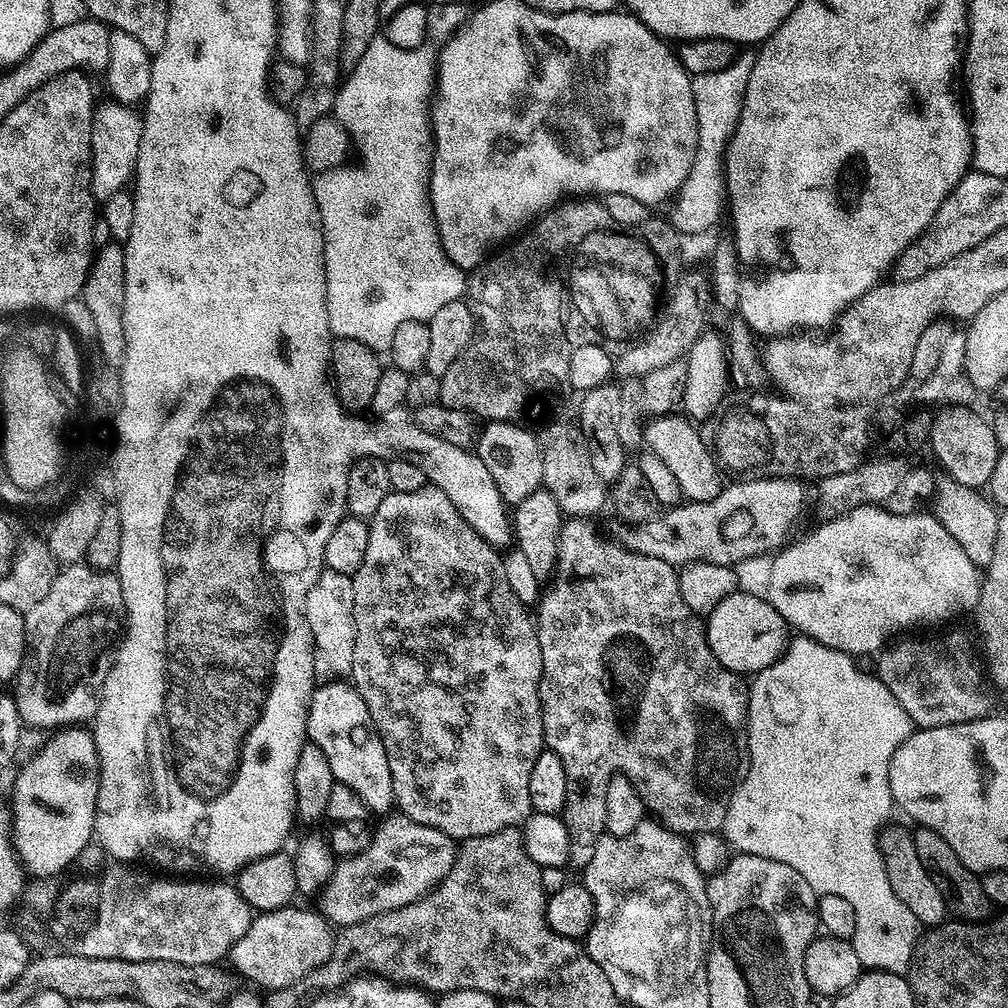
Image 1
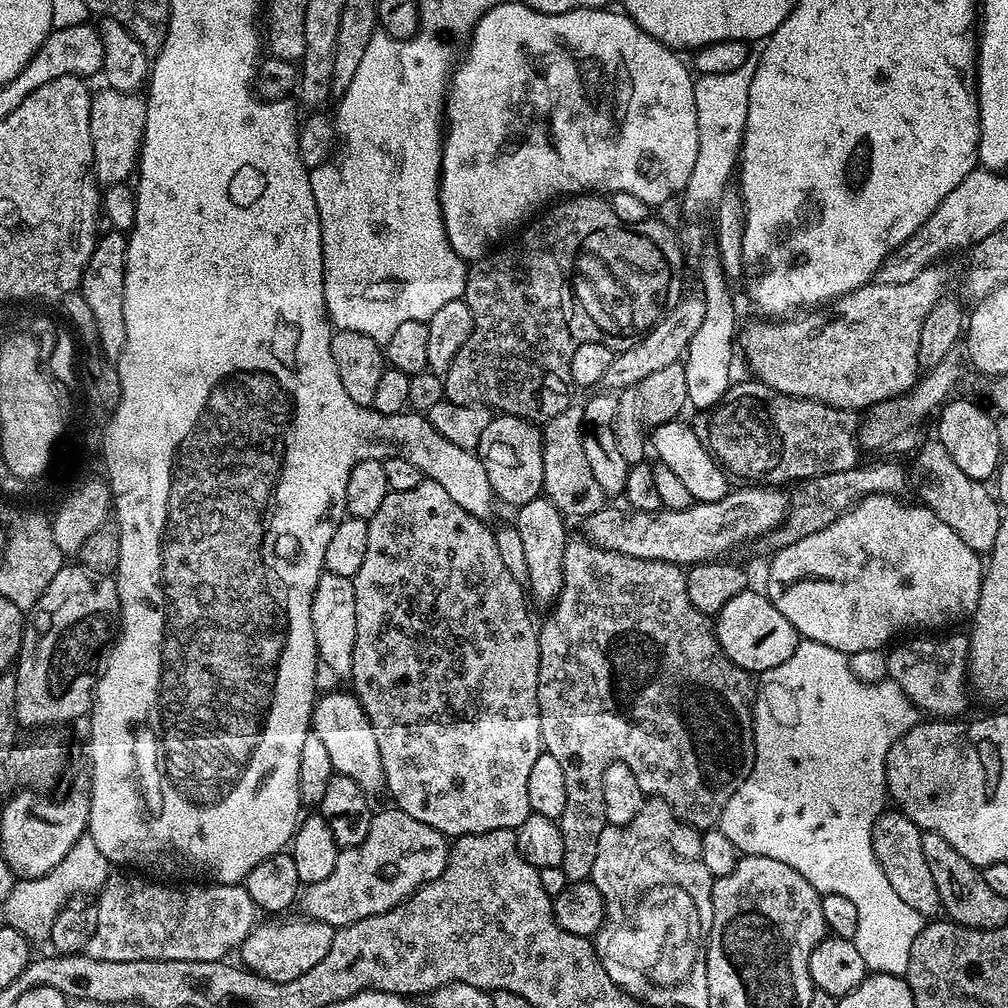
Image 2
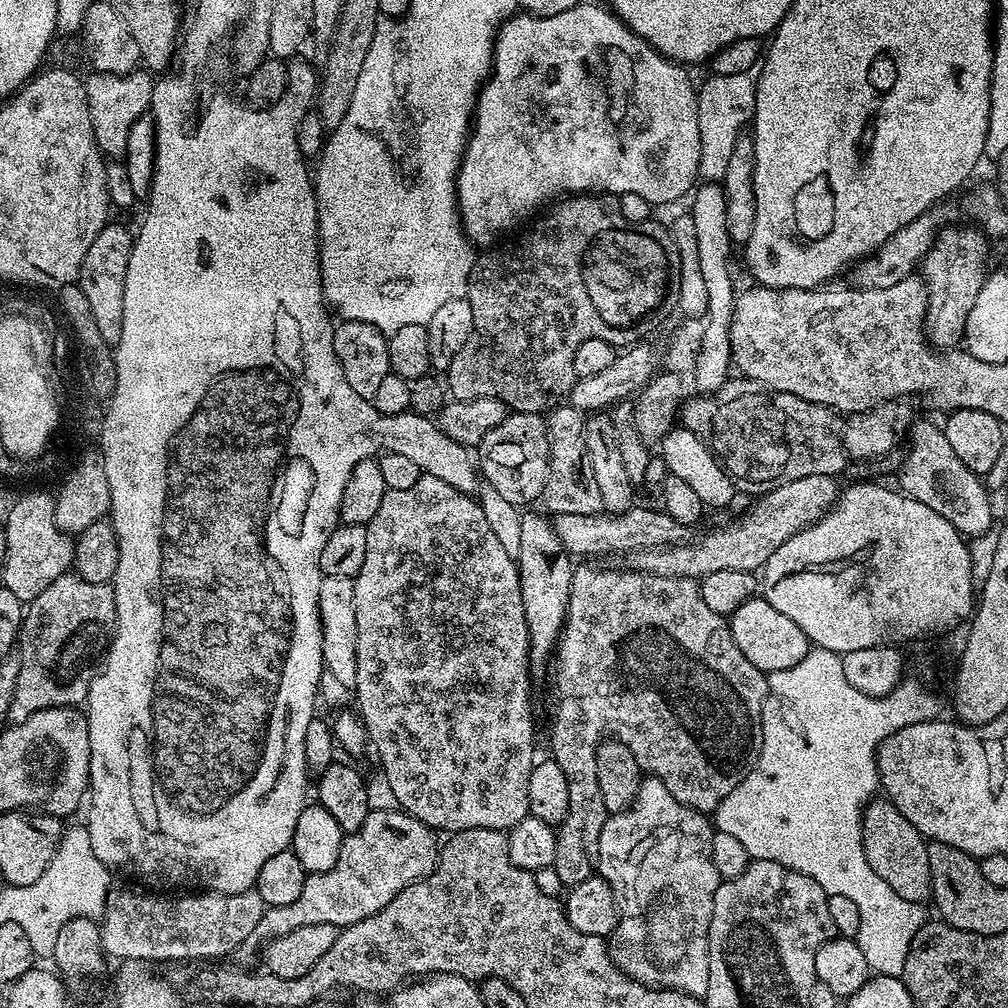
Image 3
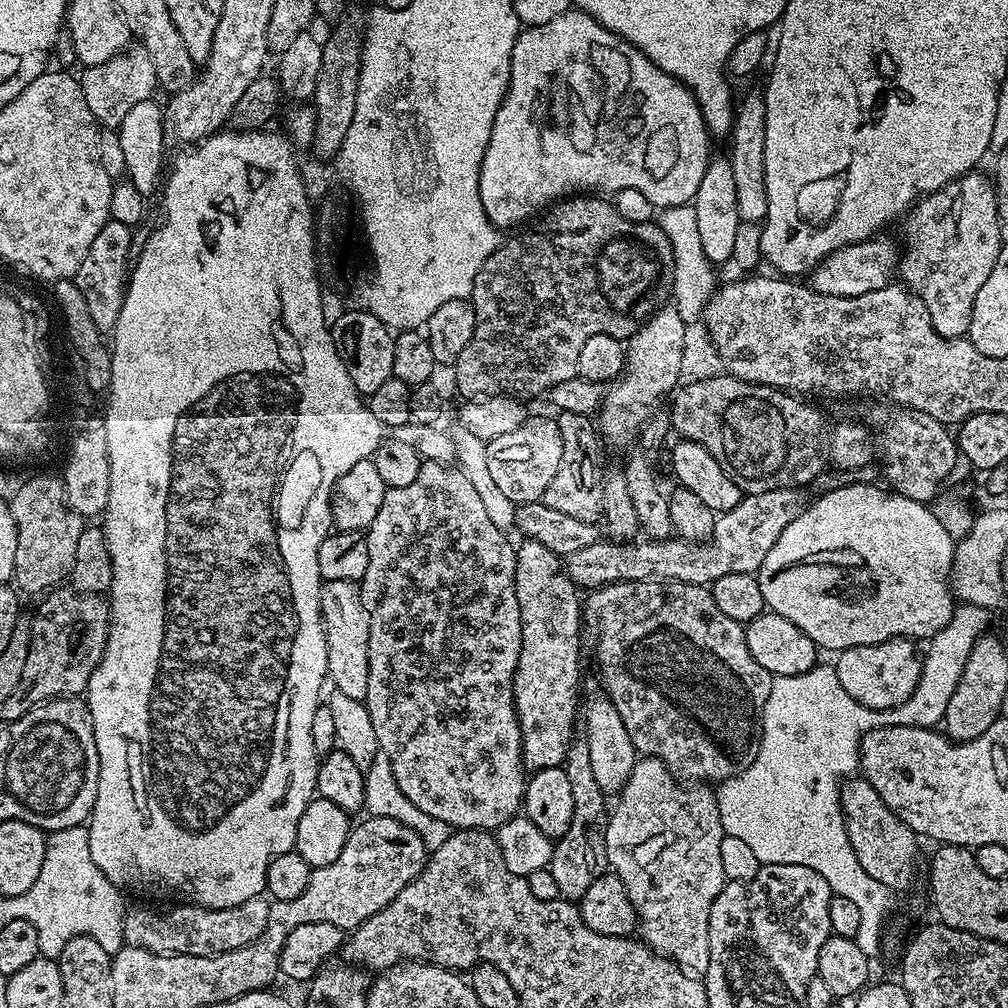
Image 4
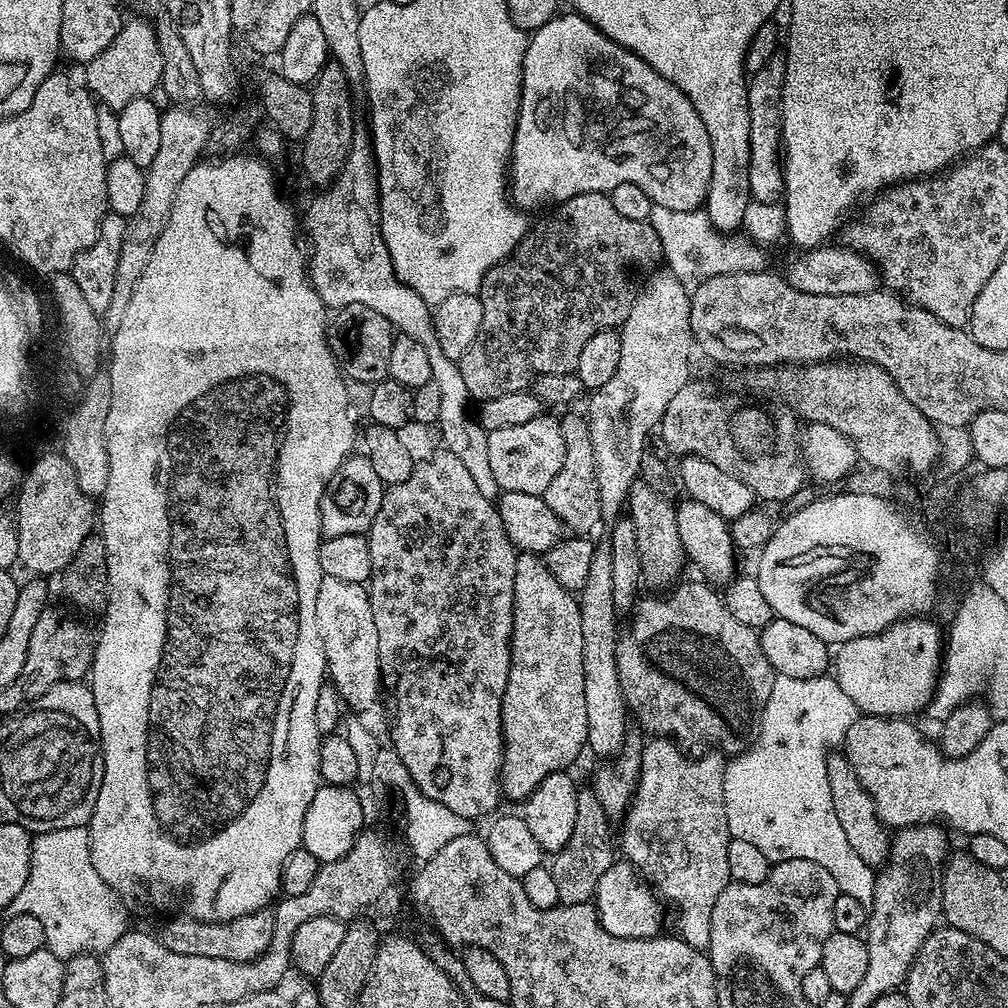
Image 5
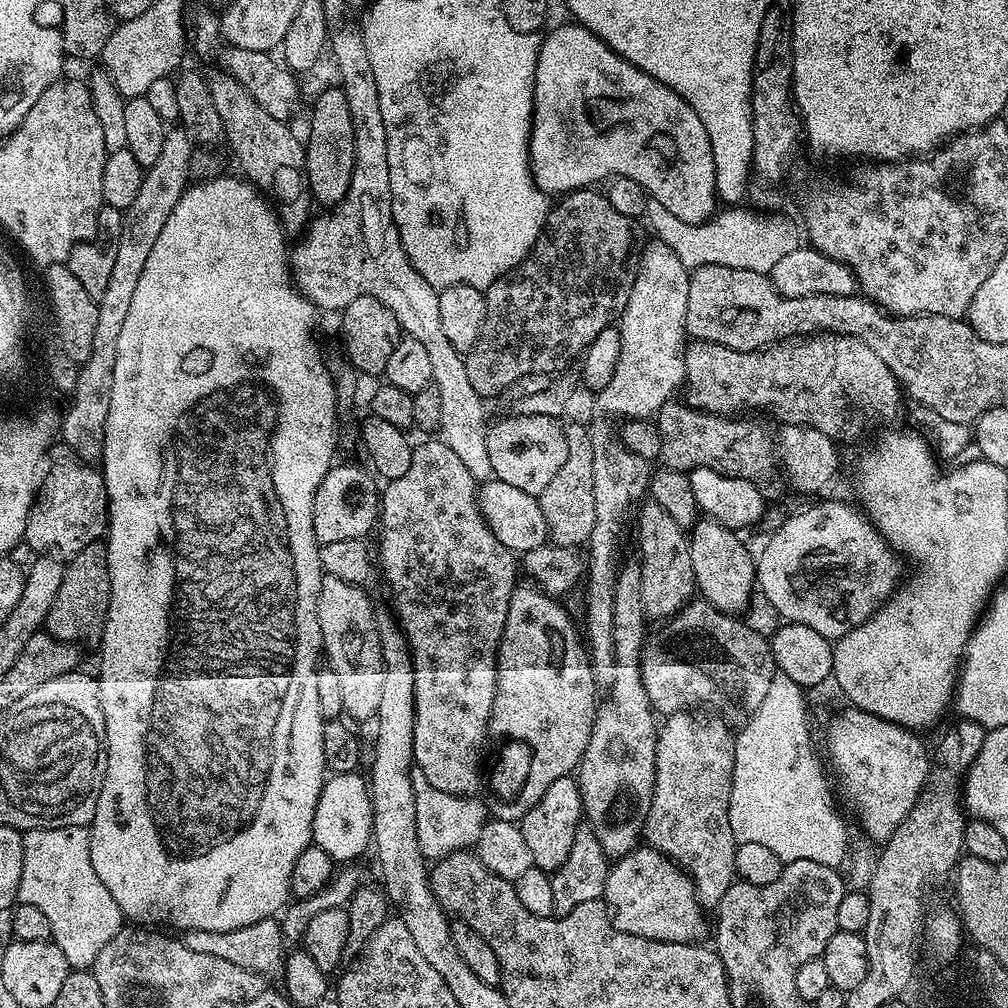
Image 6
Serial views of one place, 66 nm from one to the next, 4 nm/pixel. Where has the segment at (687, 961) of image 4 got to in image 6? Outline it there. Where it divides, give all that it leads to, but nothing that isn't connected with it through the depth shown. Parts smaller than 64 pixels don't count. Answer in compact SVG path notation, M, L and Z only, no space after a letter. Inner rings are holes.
M727 723L676 724L672 729L661 727L656 737L656 777L650 810L646 814L644 836L657 852L676 861L687 872L696 887L696 899L705 909L715 909L722 902L722 894L730 890L737 879L737 839L730 830L728 803L734 774L734 732Z

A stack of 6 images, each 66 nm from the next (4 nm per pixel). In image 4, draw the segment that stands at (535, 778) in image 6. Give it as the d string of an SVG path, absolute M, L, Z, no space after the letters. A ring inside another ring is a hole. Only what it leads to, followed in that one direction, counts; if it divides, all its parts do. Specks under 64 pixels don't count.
M521 539L516 549L516 577L514 586L518 594L518 606L522 614L522 650L518 654L518 666L514 674L514 702L520 723L520 745L524 755L524 767L558 768L574 742L572 723L578 720L580 696L580 628L582 629L582 596L566 571L565 561L554 550L542 546L542 542Z

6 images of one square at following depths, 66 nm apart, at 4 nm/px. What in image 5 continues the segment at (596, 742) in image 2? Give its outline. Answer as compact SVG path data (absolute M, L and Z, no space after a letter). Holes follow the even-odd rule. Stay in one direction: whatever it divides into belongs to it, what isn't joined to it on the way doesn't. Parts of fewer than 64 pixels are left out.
M699 582L700 584L684 583L677 583L675 587L663 594L648 594L652 596L646 597L645 600L644 597L637 599L630 612L632 621L629 622L628 629L625 632L623 629L619 633L616 642L616 665L618 666L620 688L624 692L624 702L628 705L631 715L633 717L635 715L640 716L641 726L646 731L653 732L656 736L664 736L656 738L671 738L677 745L679 745L678 743L713 744L716 747L713 749L719 750L725 757L731 758L741 752L748 751L752 747L752 741L758 731L760 716L770 698L770 690L774 686L776 676L770 662L766 662L766 654L762 654L757 629L738 622L738 618L734 618L734 614L730 614L730 610L726 610L723 595L715 587L704 582ZM584 786L577 791L578 815L574 821L574 830L570 842L562 846L560 852L551 857L550 867L554 882L558 885L558 898L561 904L586 904L595 897L598 878L610 870L614 863L614 832L608 829L610 818L602 810L596 792L591 786Z

